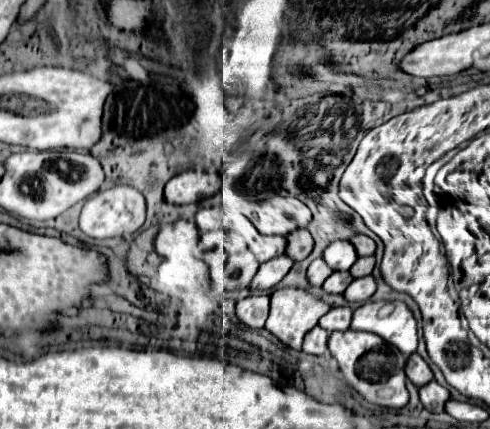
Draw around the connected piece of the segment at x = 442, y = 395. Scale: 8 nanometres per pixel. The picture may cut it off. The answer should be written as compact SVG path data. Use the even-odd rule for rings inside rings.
M431 381L431 383L423 385L419 389L419 395L421 395L421 403L431 413L443 413L445 411L445 403L451 399L449 391L445 387L441 387L437 381Z

